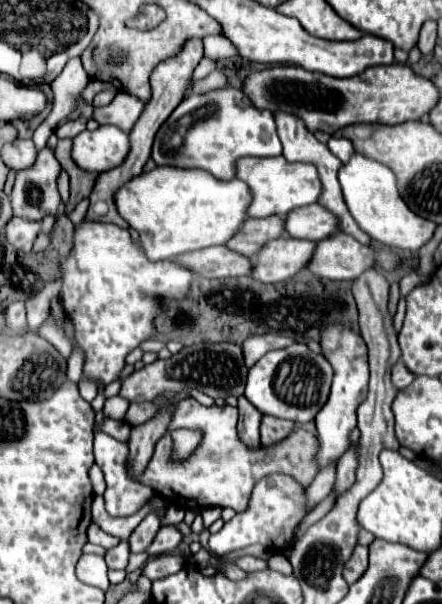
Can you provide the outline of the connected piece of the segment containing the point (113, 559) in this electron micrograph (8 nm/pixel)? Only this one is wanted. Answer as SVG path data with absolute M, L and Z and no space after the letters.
M123 539L117 547L105 553L105 561L109 569L125 569L129 563L129 541Z

